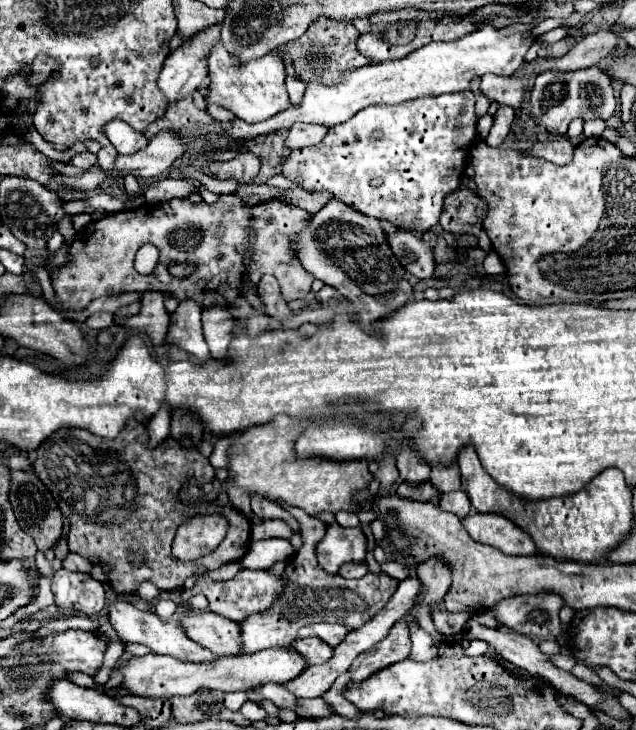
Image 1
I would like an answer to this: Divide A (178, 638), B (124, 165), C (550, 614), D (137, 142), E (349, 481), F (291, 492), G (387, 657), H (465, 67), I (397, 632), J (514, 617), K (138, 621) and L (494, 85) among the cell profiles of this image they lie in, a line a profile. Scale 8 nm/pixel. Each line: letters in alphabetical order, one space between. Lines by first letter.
A K
B
C J
D
E F
G I
H
L

